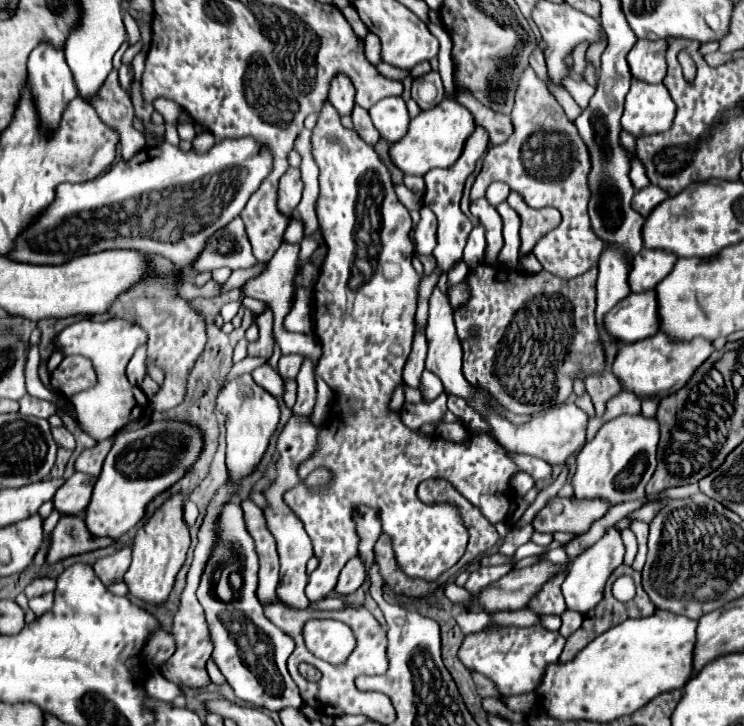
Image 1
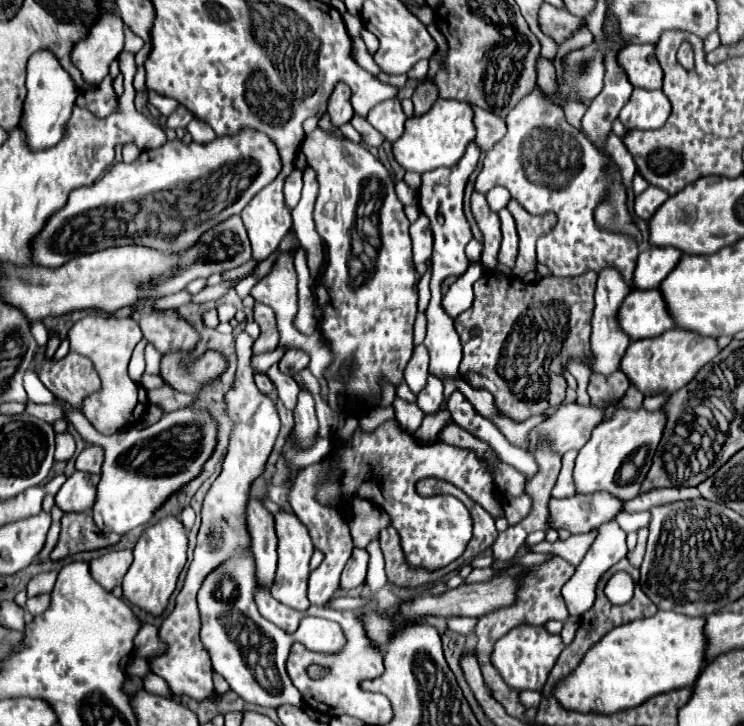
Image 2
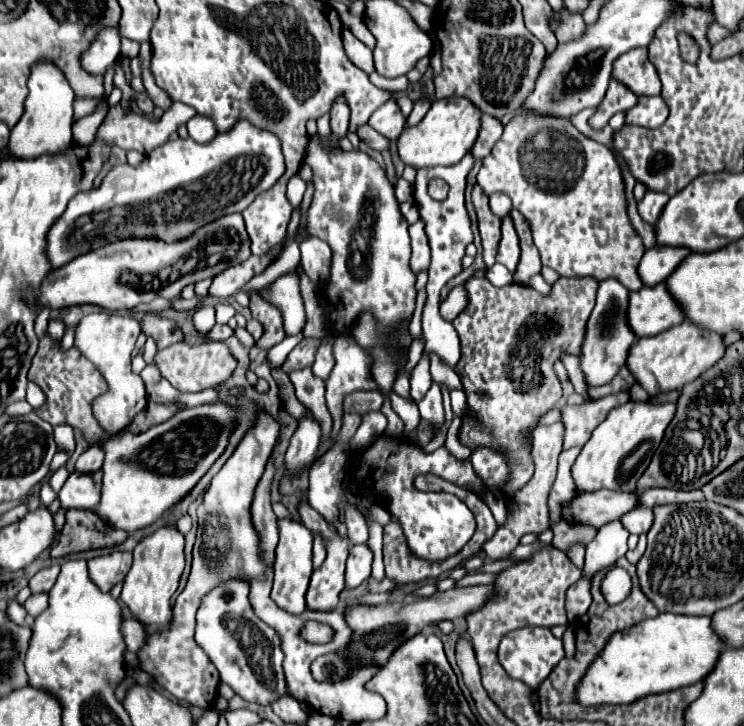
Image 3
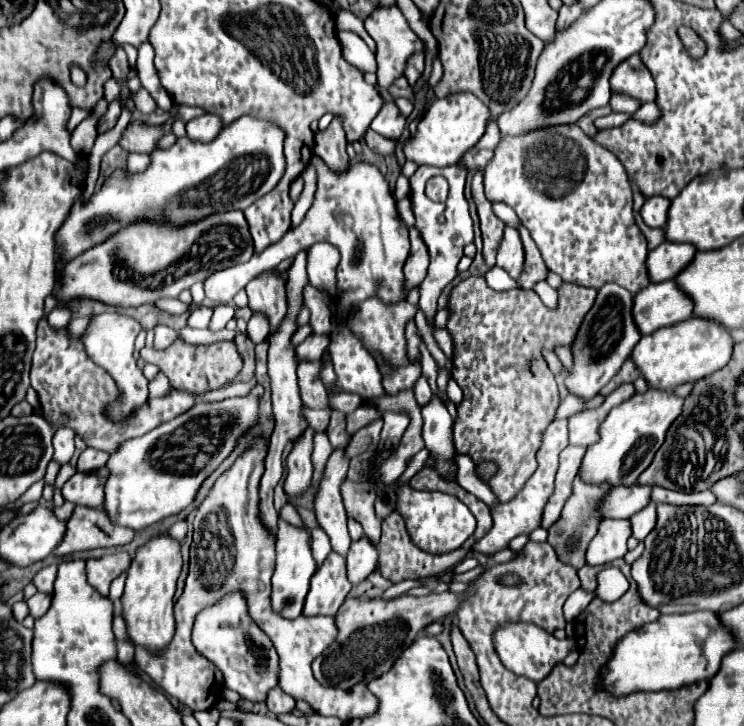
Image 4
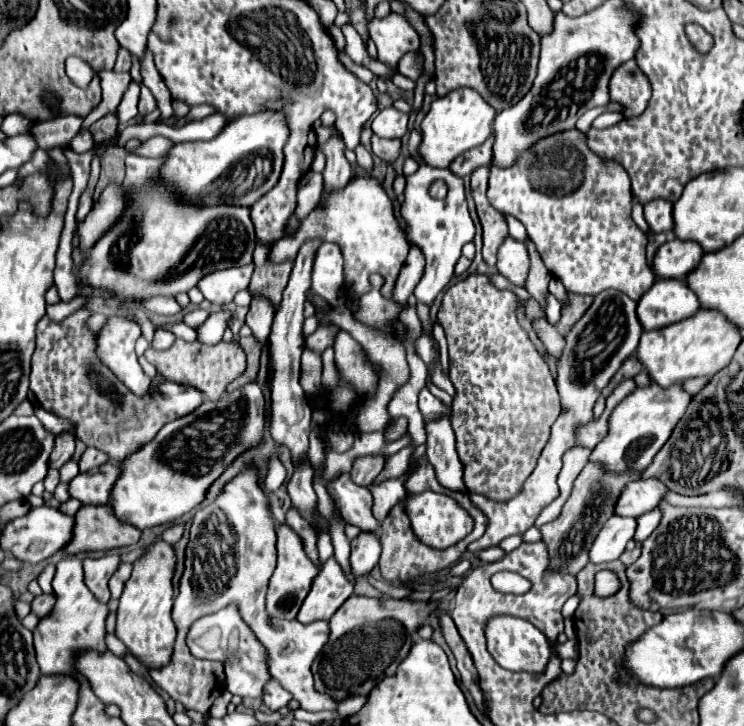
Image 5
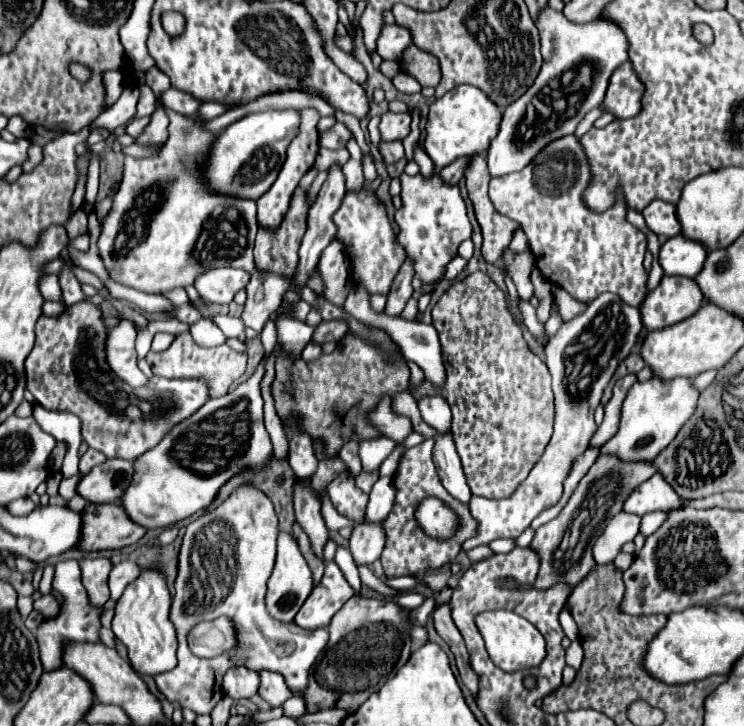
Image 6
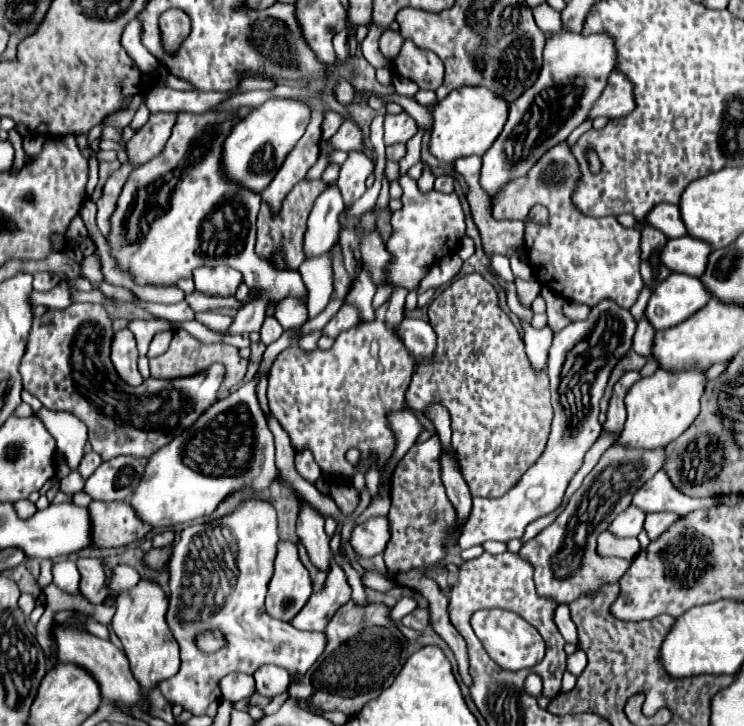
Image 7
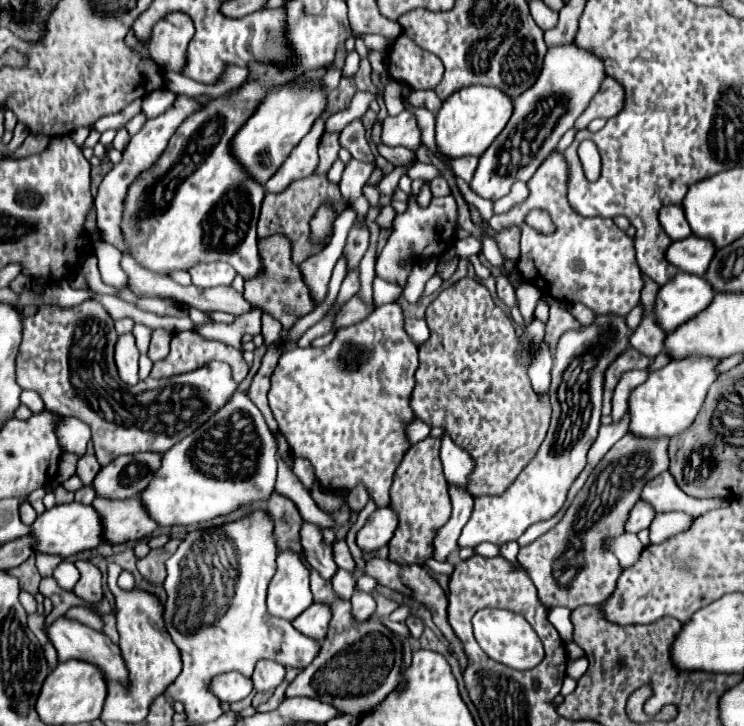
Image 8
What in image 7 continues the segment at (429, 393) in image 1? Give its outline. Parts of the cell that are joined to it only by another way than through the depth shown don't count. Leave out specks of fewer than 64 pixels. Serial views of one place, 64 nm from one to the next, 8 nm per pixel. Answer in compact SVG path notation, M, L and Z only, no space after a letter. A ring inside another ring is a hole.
M442 452L440 464L442 464L442 482L446 488L446 494L458 512L458 520L462 522L468 518L470 508L472 508L472 496L470 496L468 484L464 480L454 456L450 456L448 452Z

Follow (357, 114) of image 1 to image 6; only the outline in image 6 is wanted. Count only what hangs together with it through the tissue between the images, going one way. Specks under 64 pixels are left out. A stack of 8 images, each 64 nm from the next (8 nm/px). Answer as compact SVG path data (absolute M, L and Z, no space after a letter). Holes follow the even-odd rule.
M400 140L379 143L379 151L386 164L394 164L404 156L403 143Z

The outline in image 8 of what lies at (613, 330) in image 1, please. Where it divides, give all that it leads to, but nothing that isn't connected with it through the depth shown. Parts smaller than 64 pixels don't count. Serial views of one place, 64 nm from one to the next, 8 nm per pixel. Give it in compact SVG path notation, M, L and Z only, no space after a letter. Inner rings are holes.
M678 272L674 280L658 290L652 310L654 320L664 332L670 332L702 312L714 294L714 288L704 278Z

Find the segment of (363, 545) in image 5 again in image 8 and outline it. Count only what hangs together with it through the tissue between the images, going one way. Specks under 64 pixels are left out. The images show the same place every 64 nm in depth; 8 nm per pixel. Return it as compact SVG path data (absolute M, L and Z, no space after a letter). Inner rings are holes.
M378 508L376 512L370 514L370 518L366 520L366 524L358 530L356 534L356 544L362 552L374 552L382 546L388 544L388 540L392 538L394 530L396 530L396 514L392 512L392 508Z

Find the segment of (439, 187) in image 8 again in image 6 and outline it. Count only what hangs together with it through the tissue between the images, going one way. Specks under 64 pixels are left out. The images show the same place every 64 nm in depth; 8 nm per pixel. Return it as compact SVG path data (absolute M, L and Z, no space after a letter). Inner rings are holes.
M462 156L462 158L454 160L452 164L448 164L446 168L440 170L440 176L444 176L444 180L452 180L452 184L456 184L464 176L464 172L466 172L472 158L474 156Z

